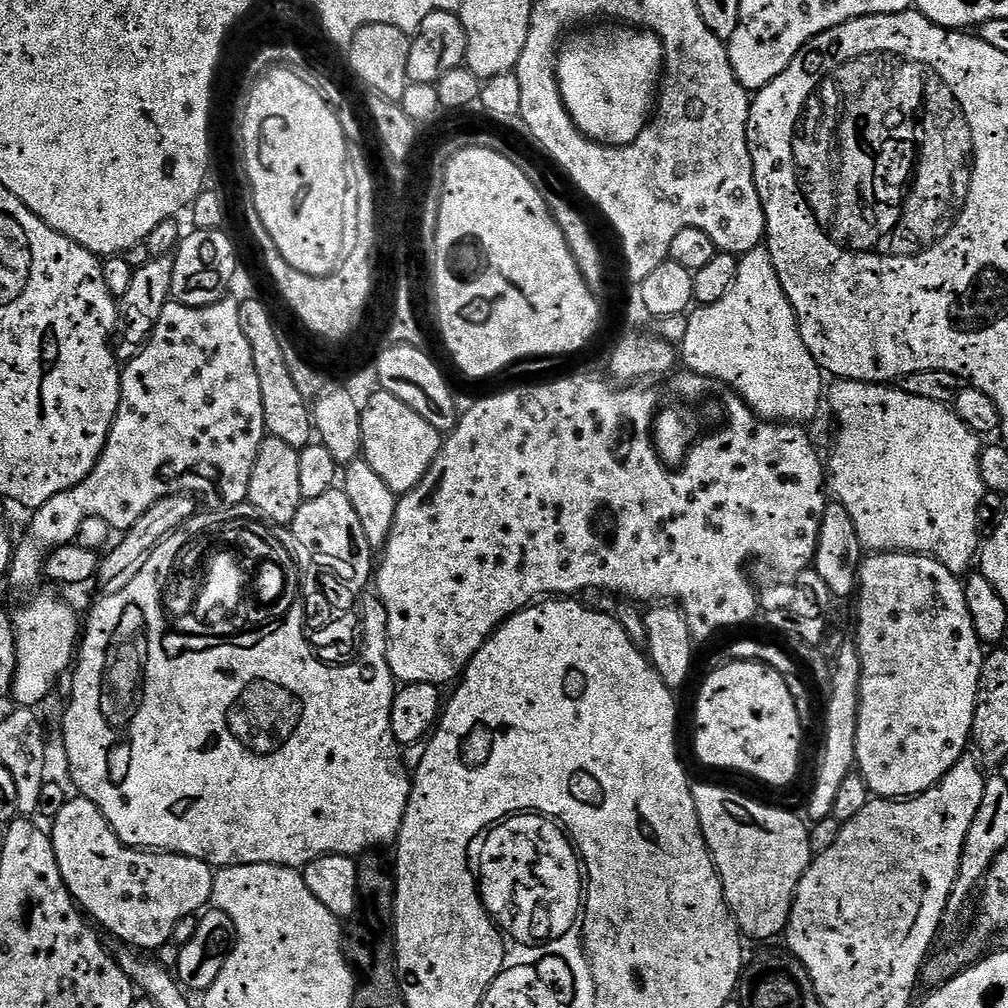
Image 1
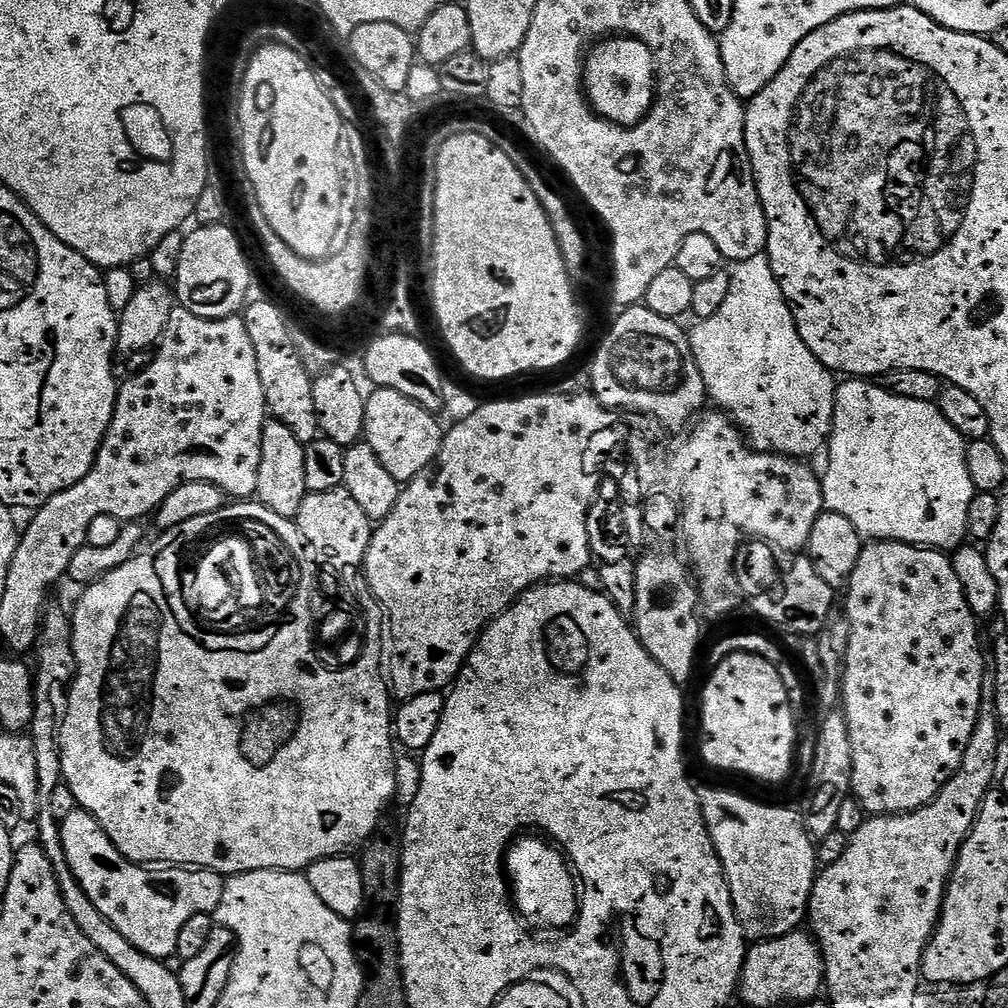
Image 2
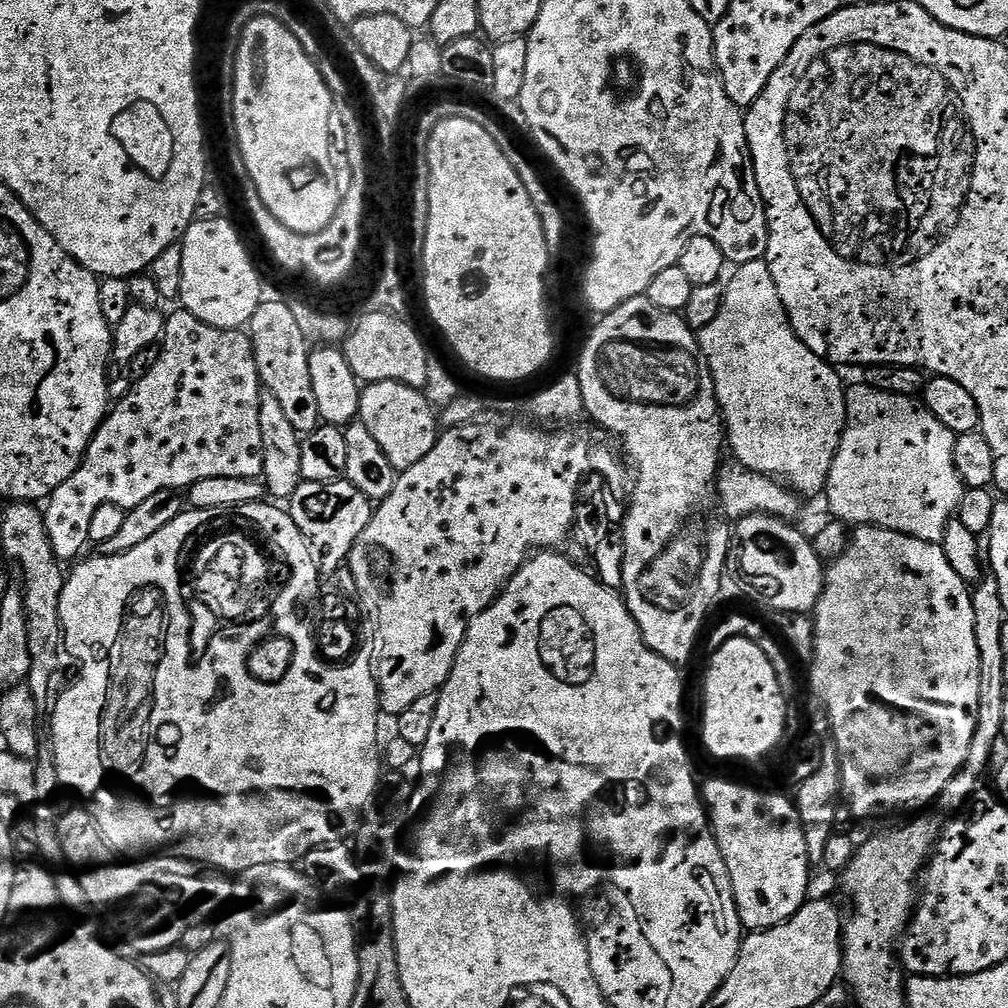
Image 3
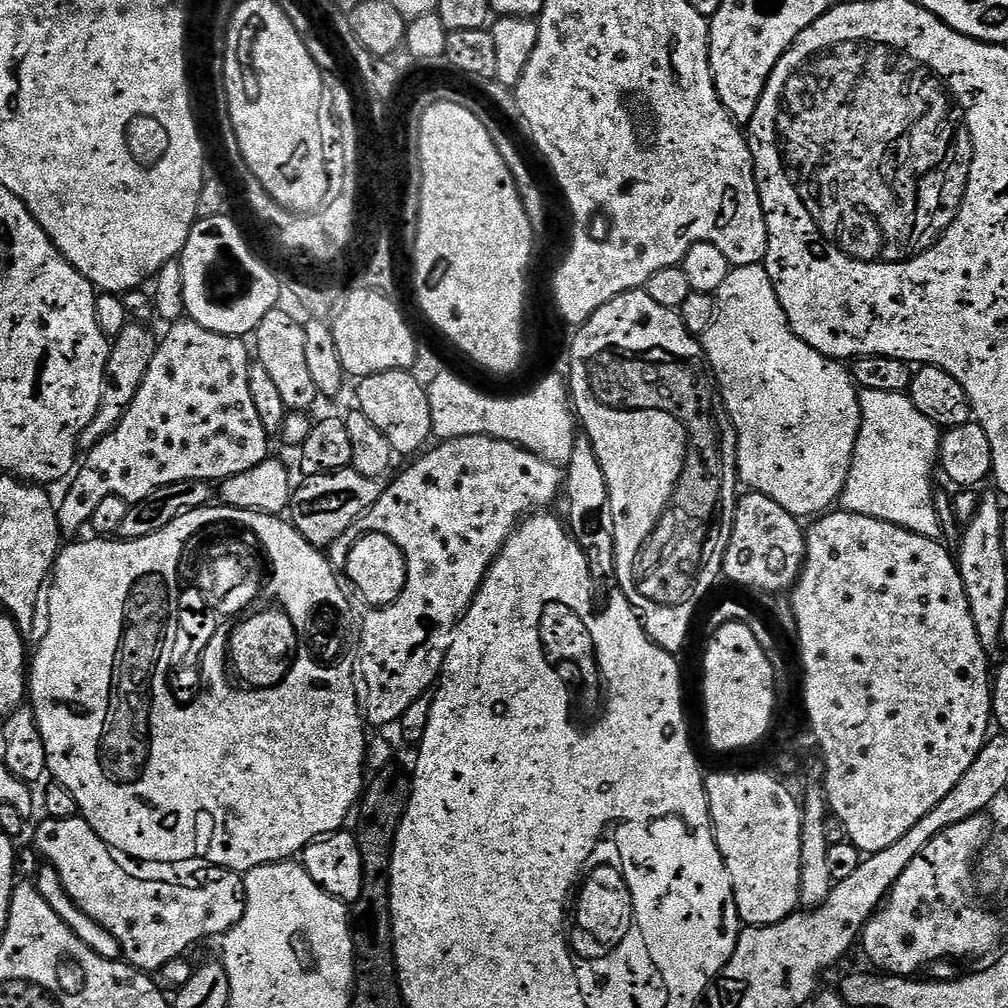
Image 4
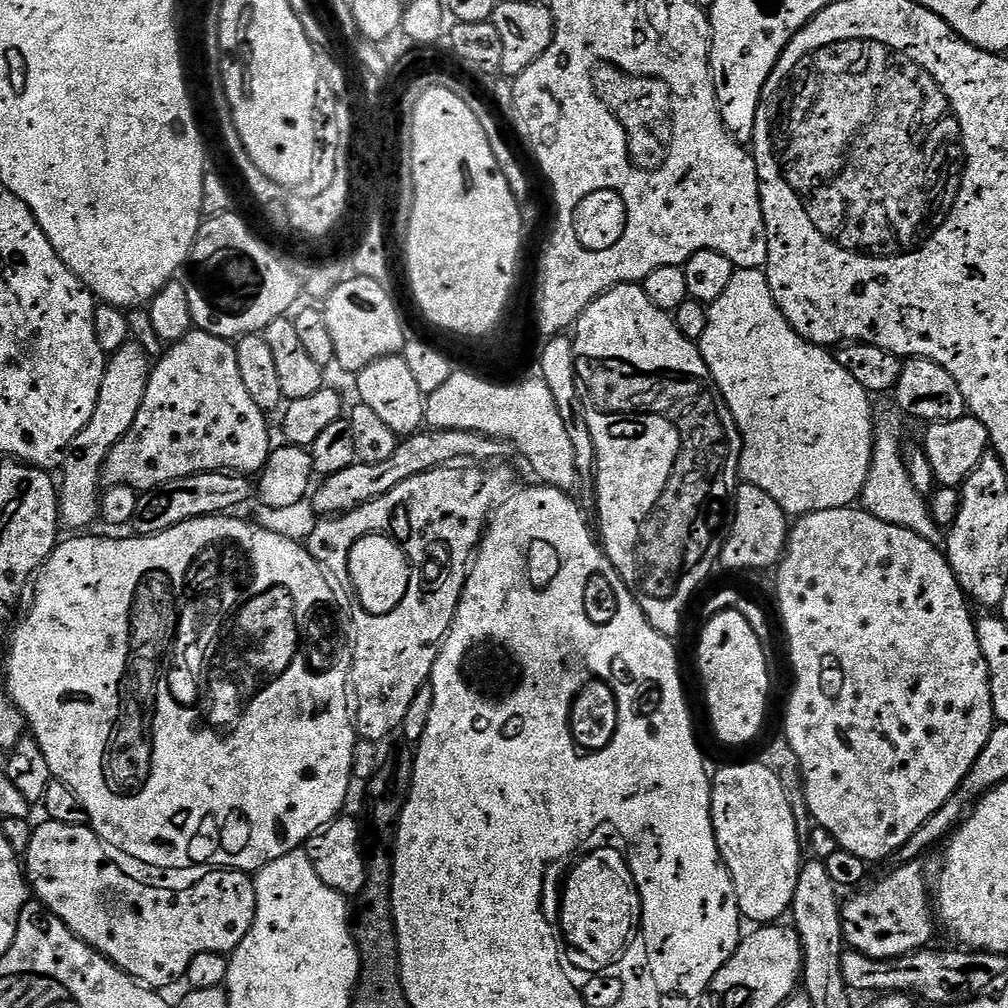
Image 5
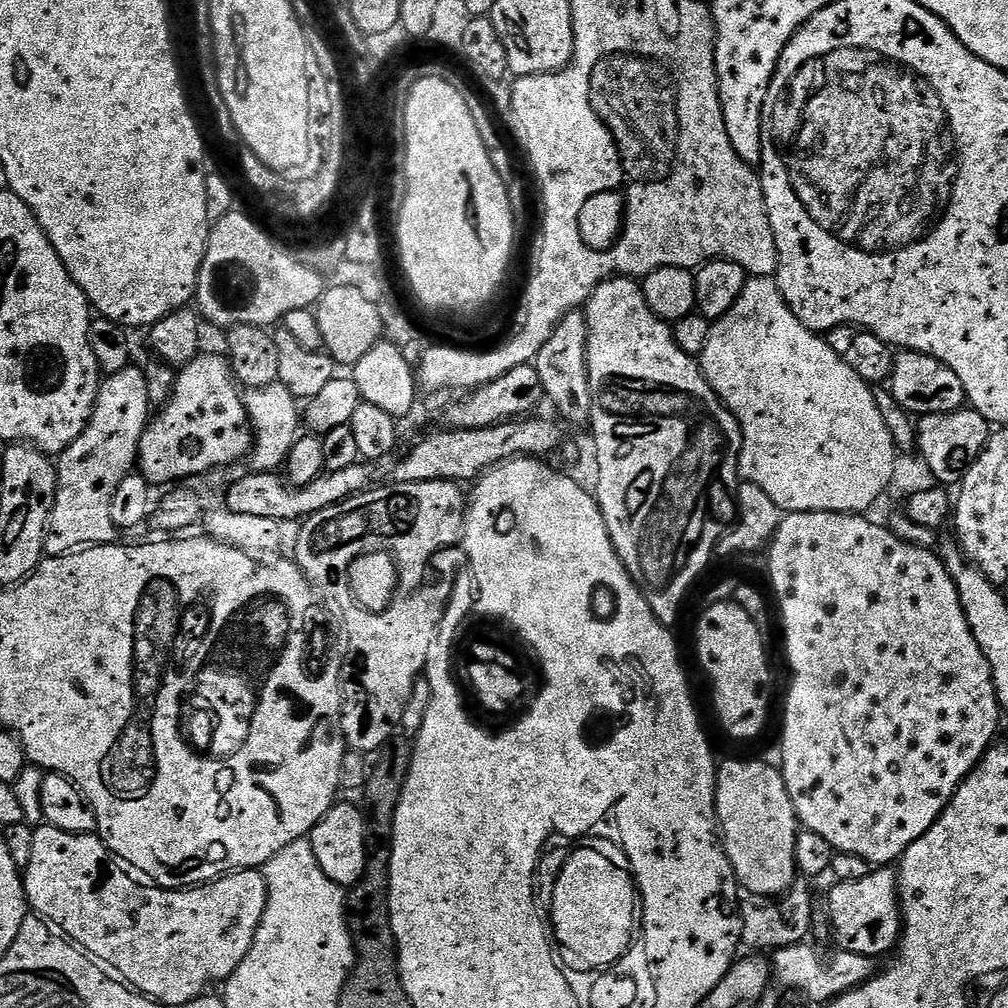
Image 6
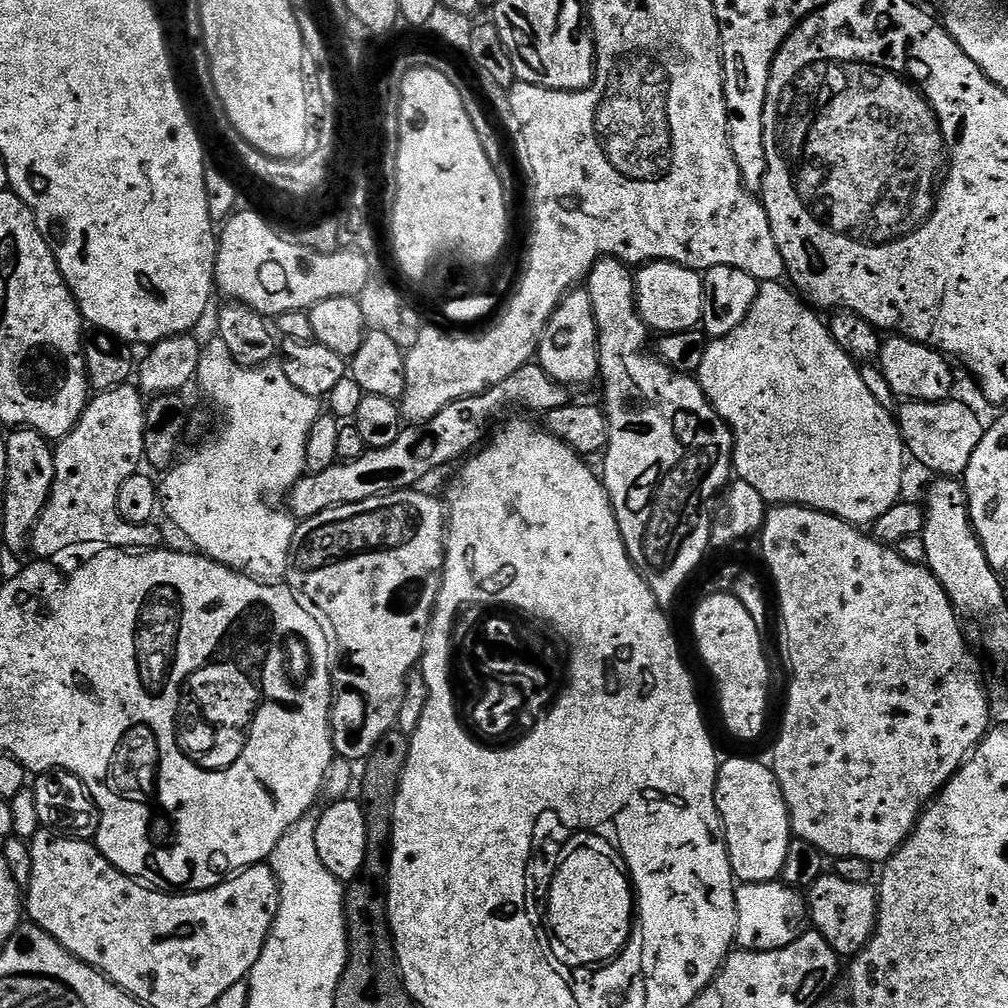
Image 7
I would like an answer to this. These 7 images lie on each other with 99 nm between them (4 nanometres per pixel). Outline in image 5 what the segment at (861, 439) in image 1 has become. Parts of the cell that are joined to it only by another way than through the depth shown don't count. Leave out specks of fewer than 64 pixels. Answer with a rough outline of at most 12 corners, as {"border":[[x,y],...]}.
{"border":[[896,428],[876,429],[862,507],[940,546]]}

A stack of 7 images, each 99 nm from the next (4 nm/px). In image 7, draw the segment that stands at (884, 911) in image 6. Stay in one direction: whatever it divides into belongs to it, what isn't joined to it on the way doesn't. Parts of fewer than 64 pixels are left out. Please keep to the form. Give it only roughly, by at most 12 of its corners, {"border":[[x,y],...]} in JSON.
{"border":[[825,874],[807,889],[811,927],[851,958],[876,929],[877,889]]}

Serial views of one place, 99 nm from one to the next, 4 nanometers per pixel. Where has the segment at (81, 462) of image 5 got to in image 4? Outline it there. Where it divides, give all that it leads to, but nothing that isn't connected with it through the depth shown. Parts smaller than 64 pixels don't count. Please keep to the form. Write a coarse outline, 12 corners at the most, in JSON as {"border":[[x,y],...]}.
{"border":[[130,322],[111,341],[102,402],[80,435],[93,448],[120,425],[158,336]]}

